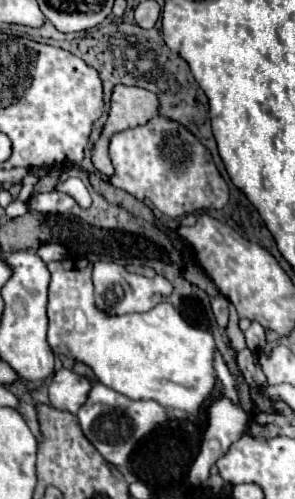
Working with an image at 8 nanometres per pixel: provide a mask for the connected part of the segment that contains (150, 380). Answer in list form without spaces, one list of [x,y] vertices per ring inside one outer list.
[[[50,262],[50,300],[48,300],[48,342],[54,354],[64,354],[88,364],[96,378],[108,388],[132,398],[132,400],[156,400],[166,408],[184,410],[192,416],[200,414],[204,402],[212,396],[218,376],[214,370],[214,336],[208,330],[200,330],[184,320],[180,310],[170,302],[156,304],[150,312],[106,316],[94,308],[94,286],[90,280],[90,262]]]

